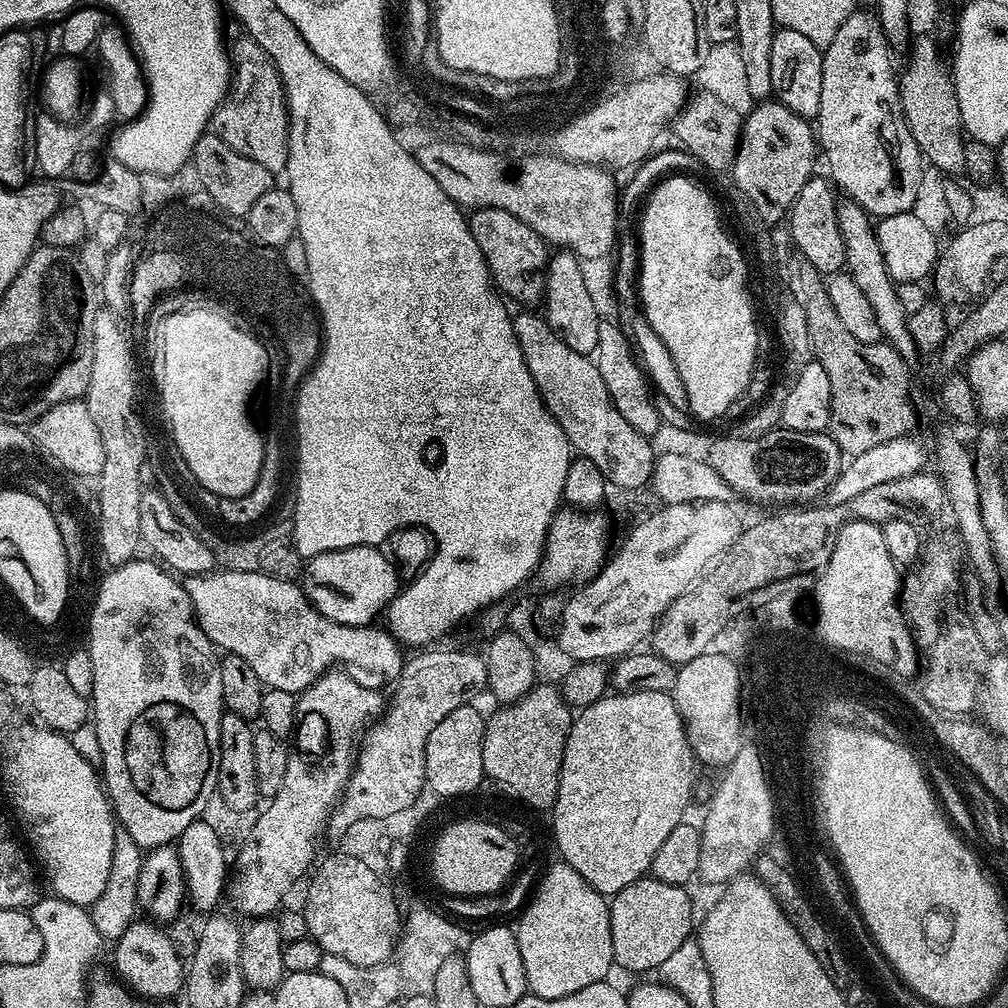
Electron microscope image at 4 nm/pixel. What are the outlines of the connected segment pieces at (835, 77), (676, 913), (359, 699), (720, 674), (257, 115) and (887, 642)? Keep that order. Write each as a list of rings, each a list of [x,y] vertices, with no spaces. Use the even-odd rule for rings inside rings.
[[[855,10],[849,14],[844,22],[839,26],[834,40],[830,42],[827,48],[823,49],[824,65],[822,66],[822,106],[820,107],[820,114],[818,117],[818,148],[824,156],[828,159],[828,168],[832,171],[830,180],[833,185],[847,199],[852,200],[865,211],[872,218],[883,218],[885,216],[893,216],[894,214],[902,214],[903,212],[911,212],[917,207],[920,199],[920,179],[926,160],[921,155],[920,148],[914,142],[914,138],[910,134],[908,124],[904,120],[904,112],[900,108],[900,86],[898,83],[897,73],[892,73],[892,56],[893,53],[888,47],[888,39],[884,37],[884,32],[880,29],[880,22],[876,19],[871,11],[861,12]]]
[[[641,878],[630,886],[611,897],[608,905],[610,914],[610,942],[612,943],[612,959],[615,967],[625,968],[628,972],[648,972],[659,970],[662,962],[682,946],[693,935],[694,920],[692,924],[692,900],[688,897],[689,889],[679,884],[662,882],[651,878]]]
[[[329,670],[317,678],[306,691],[299,693],[296,701],[299,716],[294,729],[296,748],[294,744],[294,750],[288,753],[282,790],[278,790],[278,794],[267,801],[268,809],[253,822],[252,829],[240,848],[240,854],[236,860],[234,858],[234,875],[226,888],[227,899],[232,899],[233,906],[237,908],[235,911],[241,917],[271,917],[281,907],[279,904],[283,902],[284,895],[300,879],[305,879],[306,873],[317,859],[316,839],[325,835],[328,817],[339,804],[344,789],[348,786],[348,779],[352,776],[354,757],[358,752],[358,737],[365,731],[366,725],[375,721],[386,707],[385,697],[380,697],[374,689],[359,684],[354,677],[347,676],[344,672],[347,671]]]
[[[717,650],[704,652],[698,658],[679,665],[676,685],[670,693],[678,706],[693,757],[712,768],[723,770],[731,764],[742,747],[742,725],[736,720],[736,678],[740,668]]]
[[[241,36],[230,46],[233,76],[227,95],[213,119],[213,131],[231,149],[254,159],[274,174],[283,173],[288,162],[288,109],[280,75],[263,45]]]
[[[854,519],[845,522],[838,530],[826,572],[814,584],[819,643],[838,646],[842,651],[852,648],[854,654],[891,666],[899,673],[915,673],[918,649],[901,608],[901,583],[901,569],[886,550],[880,525]]]

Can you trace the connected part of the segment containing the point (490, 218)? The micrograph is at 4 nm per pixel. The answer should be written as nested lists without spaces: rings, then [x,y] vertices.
[[[477,208],[468,216],[468,225],[474,234],[474,242],[482,250],[488,263],[492,283],[513,305],[536,306],[544,299],[544,282],[550,259],[549,249],[538,233],[514,214],[504,209]]]

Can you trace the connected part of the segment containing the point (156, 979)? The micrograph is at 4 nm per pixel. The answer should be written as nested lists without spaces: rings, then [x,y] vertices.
[[[133,922],[126,934],[115,941],[116,953],[112,956],[115,975],[129,992],[140,998],[157,998],[156,996],[172,996],[185,987],[186,964],[180,961],[172,940],[163,932],[163,927],[155,923],[140,924]]]

